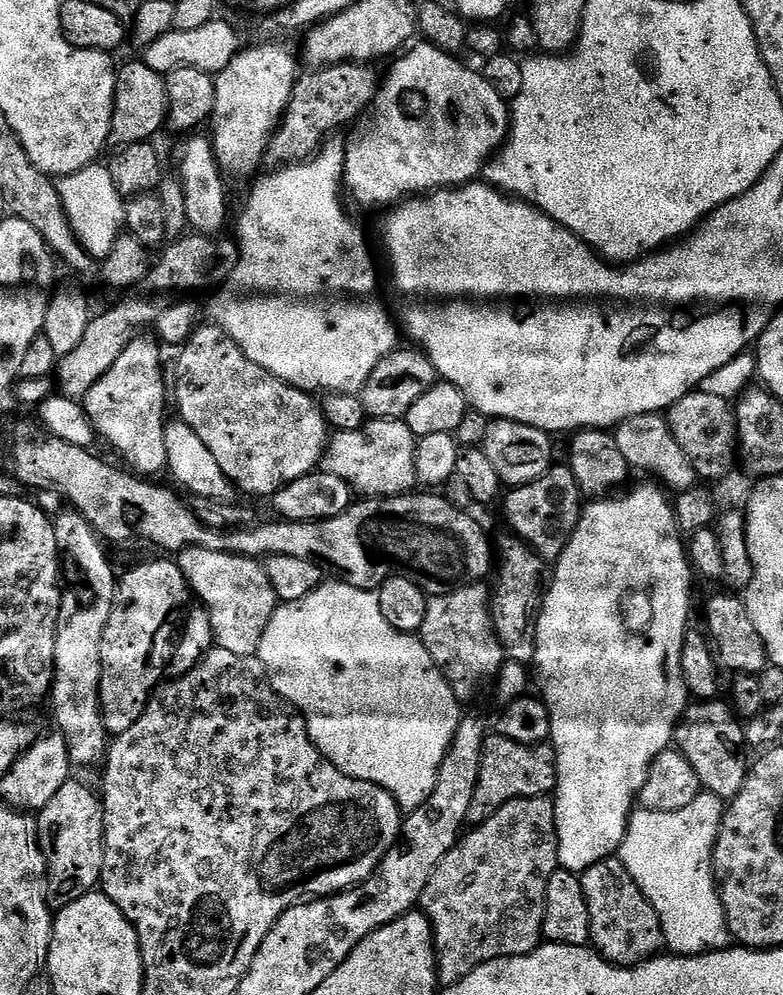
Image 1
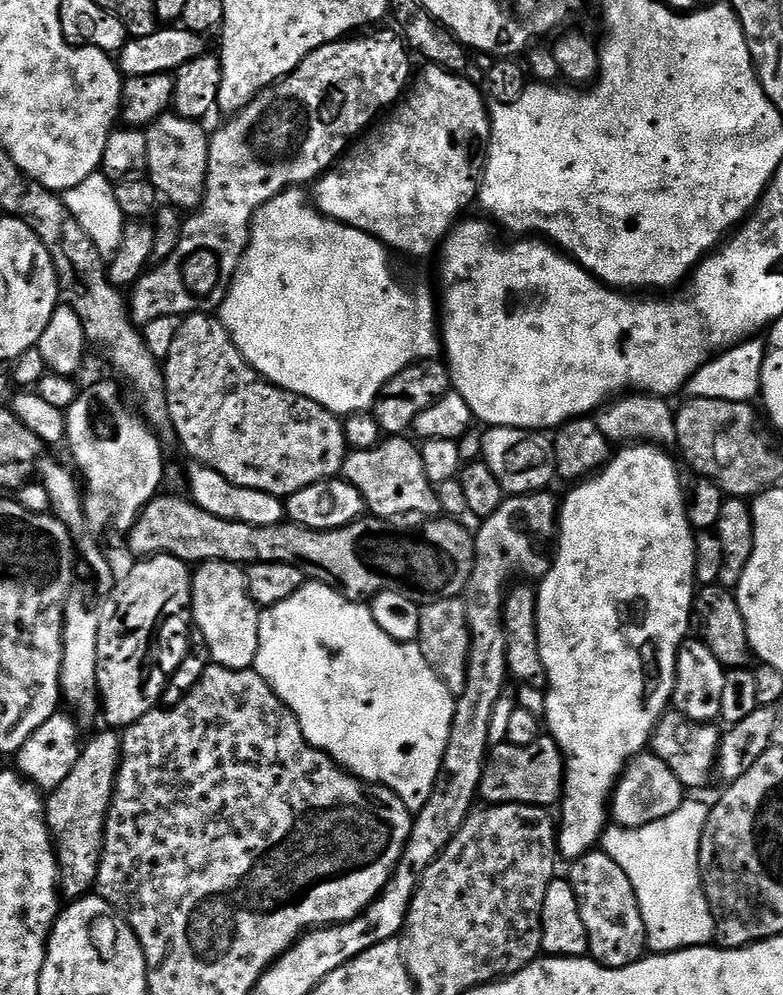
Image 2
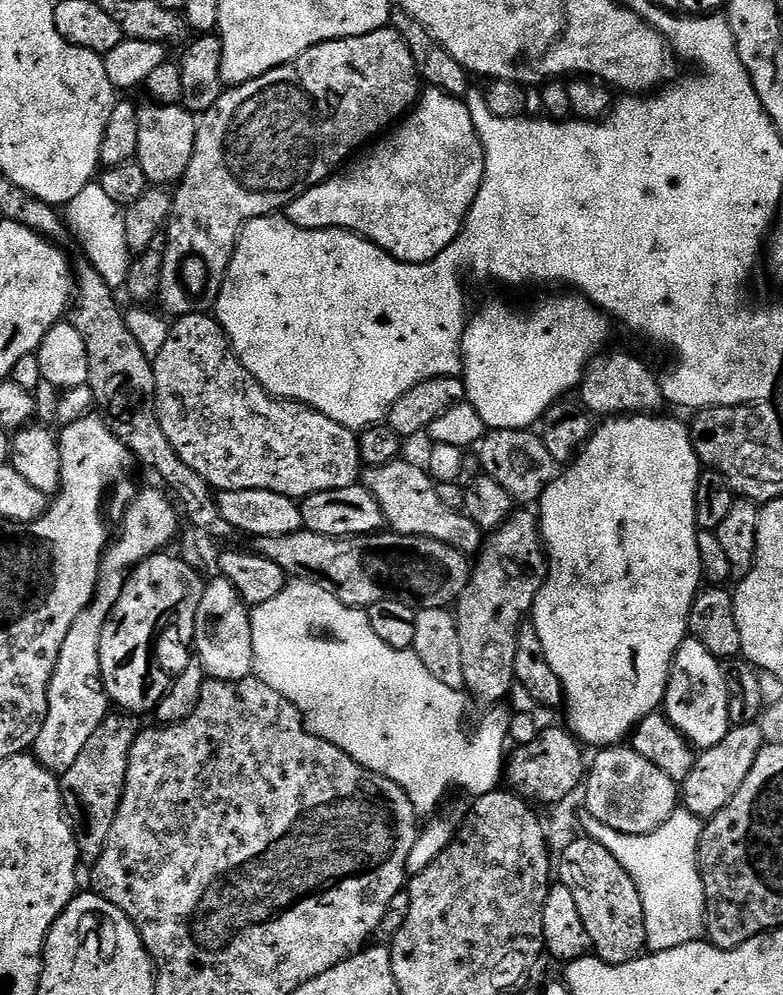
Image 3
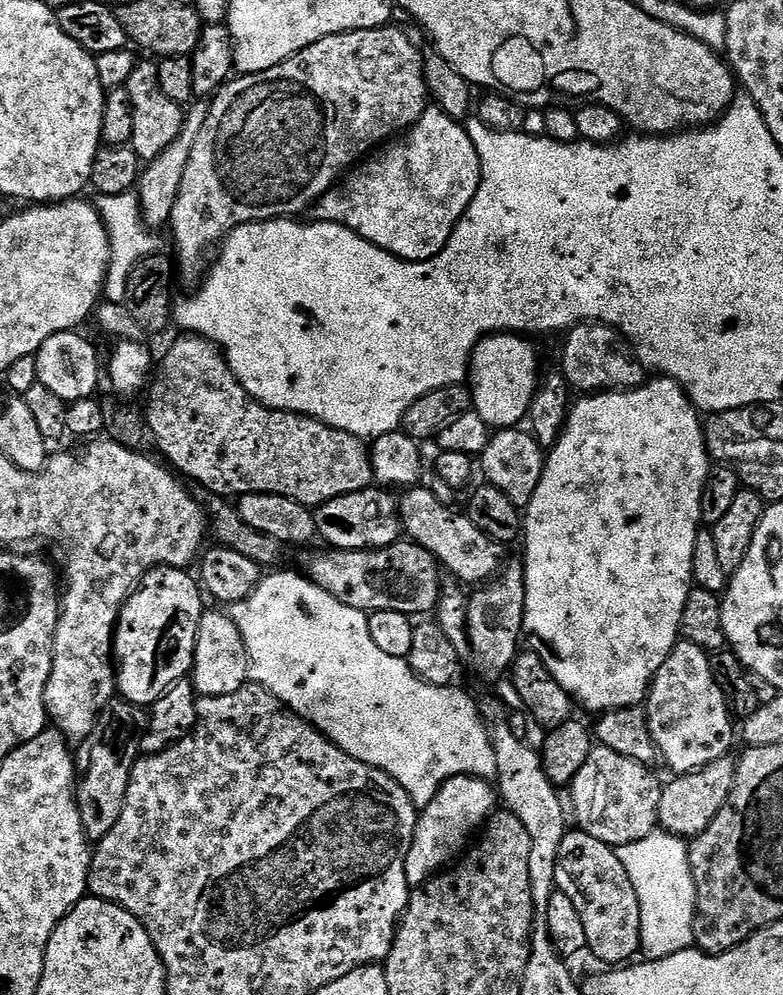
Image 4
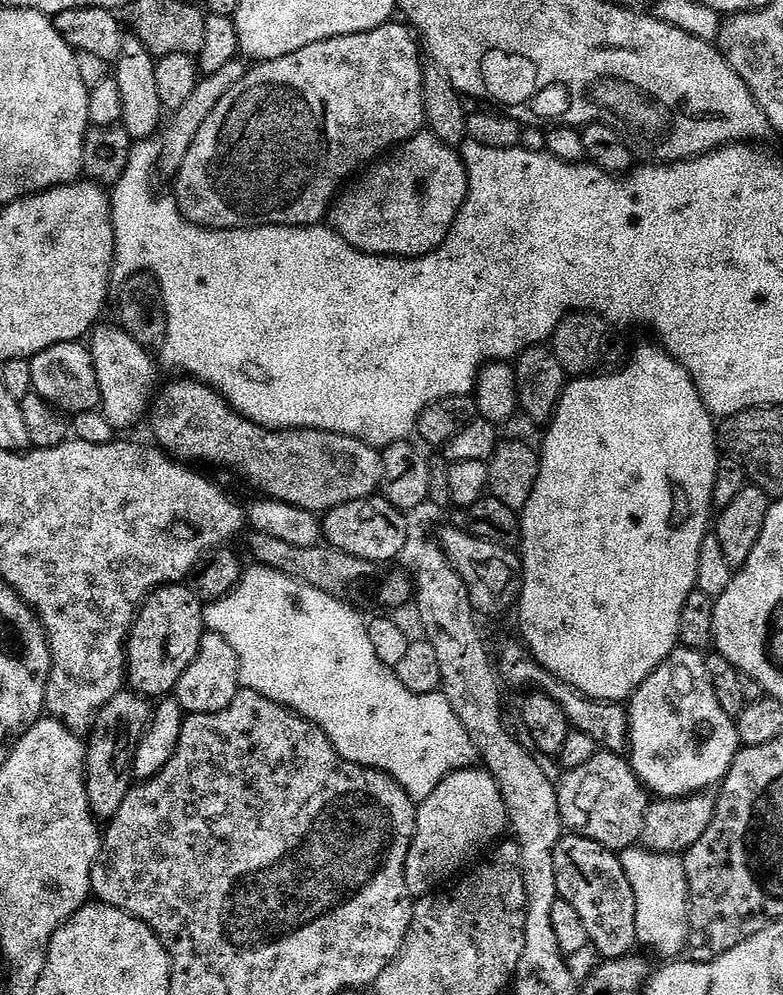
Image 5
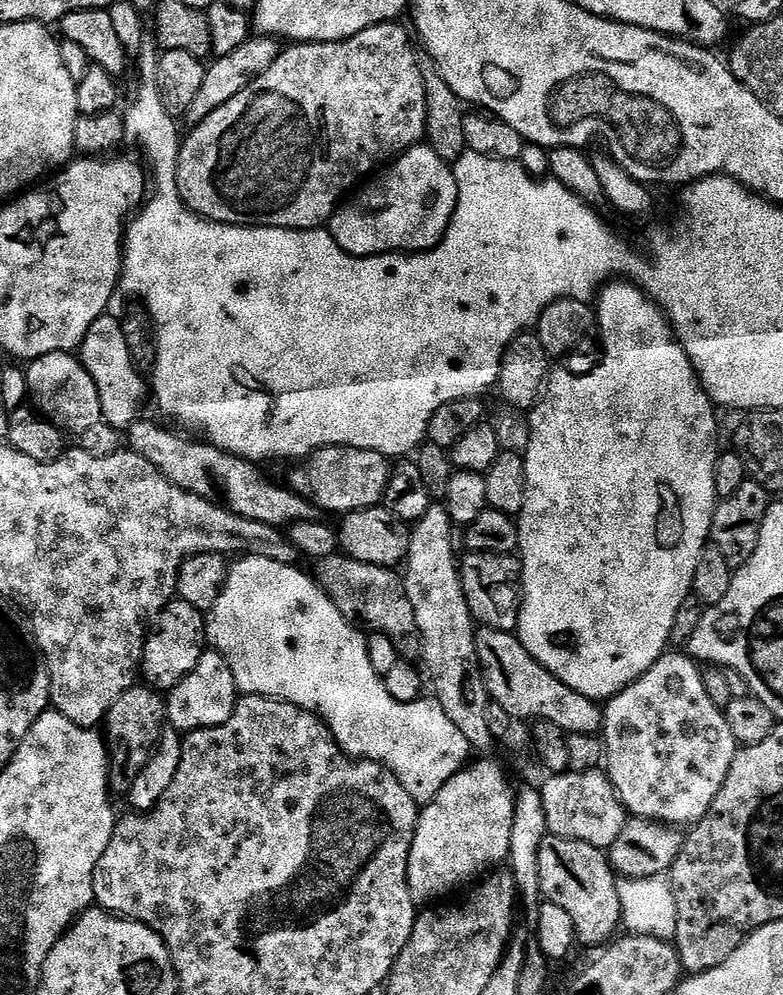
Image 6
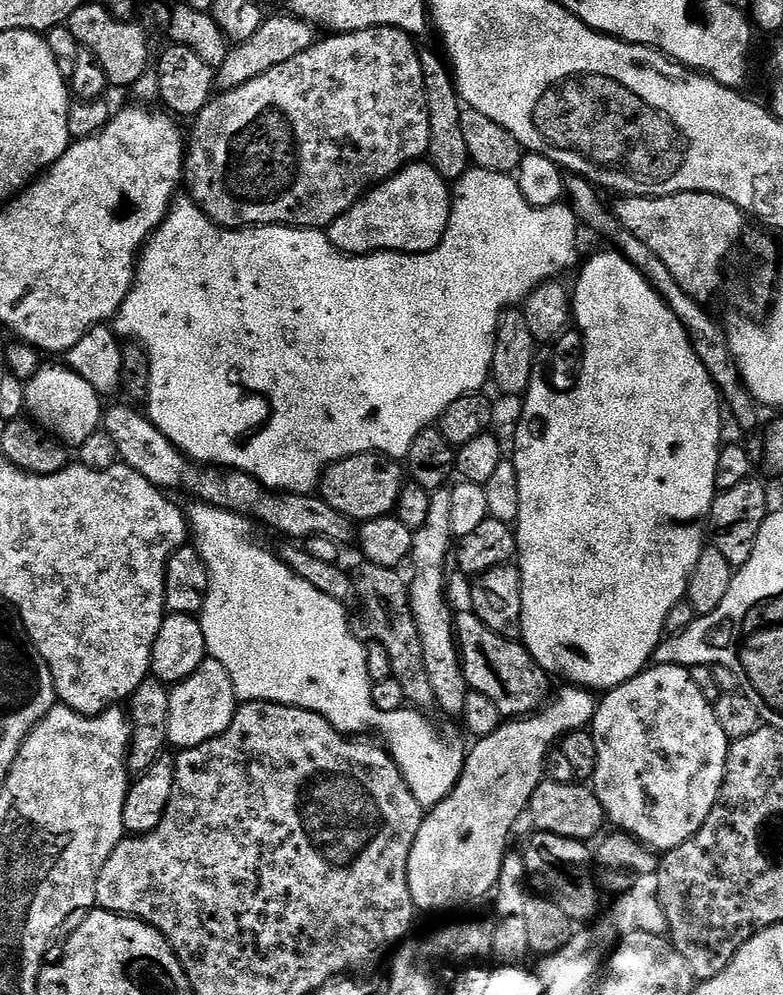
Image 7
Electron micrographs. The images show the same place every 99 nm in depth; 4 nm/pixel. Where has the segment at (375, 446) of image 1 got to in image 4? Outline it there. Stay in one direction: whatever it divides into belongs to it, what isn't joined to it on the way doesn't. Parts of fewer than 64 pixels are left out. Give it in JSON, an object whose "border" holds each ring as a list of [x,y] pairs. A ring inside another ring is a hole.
{"border":[[[424,487],[407,489],[401,495],[404,497],[399,497],[398,507],[403,535],[413,544],[422,546],[430,555],[435,556],[447,571],[449,568],[461,585],[480,586],[491,581],[502,568],[501,545],[491,540],[482,530],[478,530],[478,526],[470,522],[467,514],[463,511],[451,512],[430,489]]]}

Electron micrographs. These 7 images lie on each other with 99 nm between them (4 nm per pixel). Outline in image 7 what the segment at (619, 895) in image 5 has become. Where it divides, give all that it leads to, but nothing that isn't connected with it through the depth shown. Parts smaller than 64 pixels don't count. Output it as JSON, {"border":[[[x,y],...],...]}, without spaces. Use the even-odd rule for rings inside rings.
{"border":[[[549,832],[531,833],[528,845],[522,848],[524,868],[528,871],[531,883],[541,888],[547,899],[553,900],[573,922],[592,922],[597,919],[600,908],[598,880],[590,867],[590,848],[585,841],[571,840]]]}

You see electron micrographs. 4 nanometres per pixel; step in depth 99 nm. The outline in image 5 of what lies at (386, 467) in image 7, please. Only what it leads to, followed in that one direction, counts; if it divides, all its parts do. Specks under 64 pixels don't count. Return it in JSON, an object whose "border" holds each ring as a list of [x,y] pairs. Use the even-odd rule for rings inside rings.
{"border":[[[176,378],[173,384],[166,385],[164,389],[161,387],[150,408],[151,418],[152,432],[157,440],[155,443],[171,459],[177,462],[191,462],[193,465],[217,464],[220,468],[237,468],[254,487],[264,491],[261,493],[265,497],[281,500],[302,510],[323,514],[346,502],[358,502],[368,496],[377,495],[380,487],[381,453],[373,445],[363,444],[361,440],[342,434],[313,428],[287,430],[263,428],[235,412],[219,392],[206,384],[201,384],[199,380]]]}

